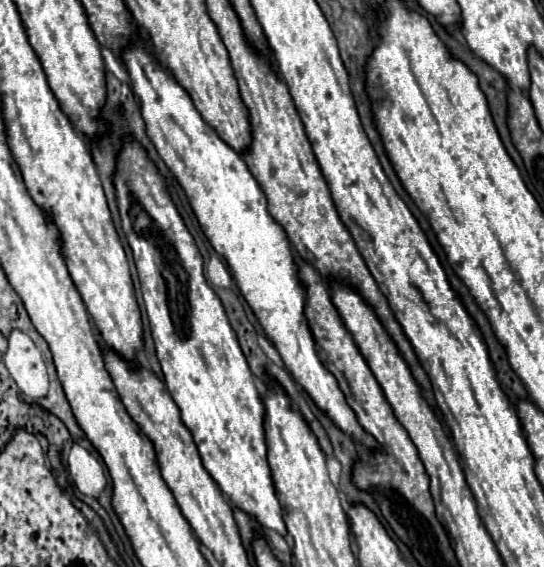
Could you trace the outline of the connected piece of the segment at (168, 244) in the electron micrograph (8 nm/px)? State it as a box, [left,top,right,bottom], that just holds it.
[116,139,286,537]

